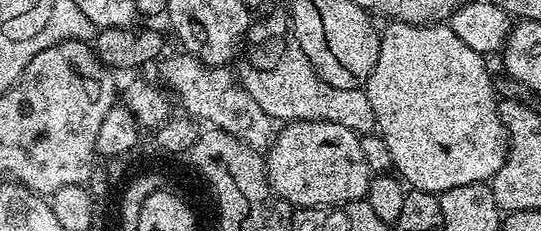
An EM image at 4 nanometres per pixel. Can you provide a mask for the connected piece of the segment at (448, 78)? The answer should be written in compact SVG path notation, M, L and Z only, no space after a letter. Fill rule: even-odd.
M391 21L380 34L377 65L365 90L369 105L373 105L378 134L389 145L394 170L408 188L442 193L457 189L457 185L485 183L505 165L507 130L499 116L499 99L487 63L484 56L469 49L447 25Z

